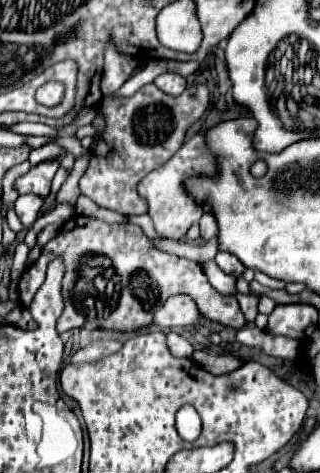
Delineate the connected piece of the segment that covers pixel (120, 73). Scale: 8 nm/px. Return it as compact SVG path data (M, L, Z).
M112 44L106 48L106 62L104 62L104 76L102 76L102 92L114 94L136 70L138 62L128 54L118 54Z

